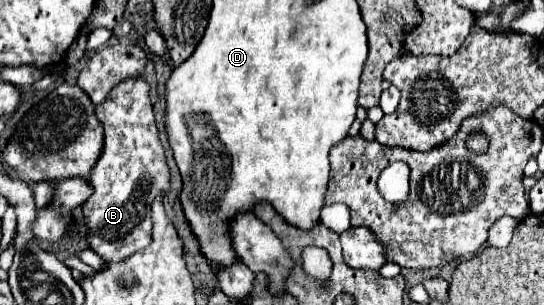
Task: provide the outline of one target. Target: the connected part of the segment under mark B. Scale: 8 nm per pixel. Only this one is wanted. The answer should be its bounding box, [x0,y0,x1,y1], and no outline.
[84,78,170,262]

